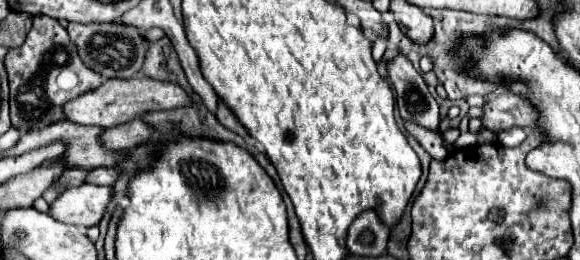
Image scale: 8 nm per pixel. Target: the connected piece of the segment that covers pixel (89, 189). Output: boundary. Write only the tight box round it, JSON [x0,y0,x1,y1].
[51,184,113,226]

